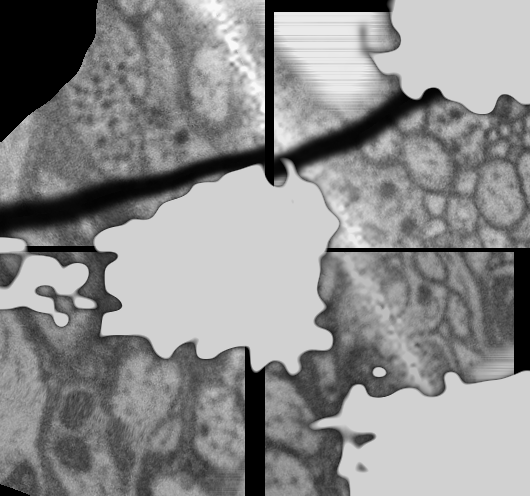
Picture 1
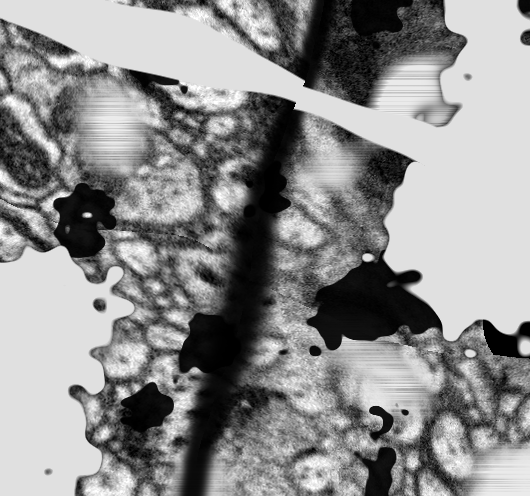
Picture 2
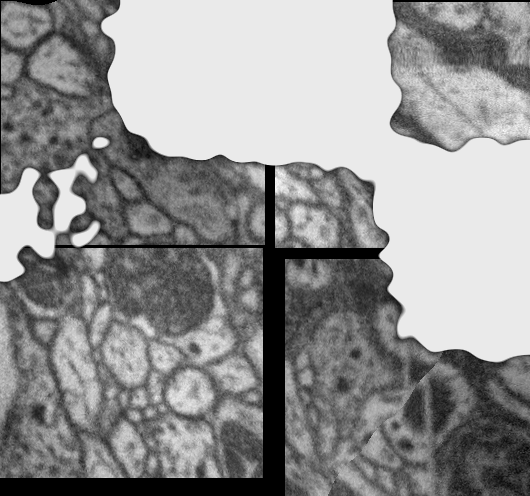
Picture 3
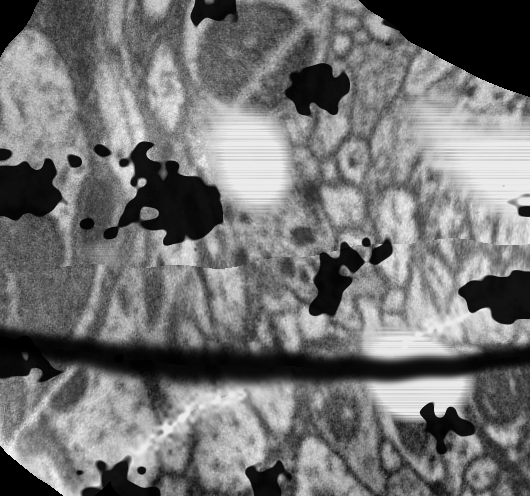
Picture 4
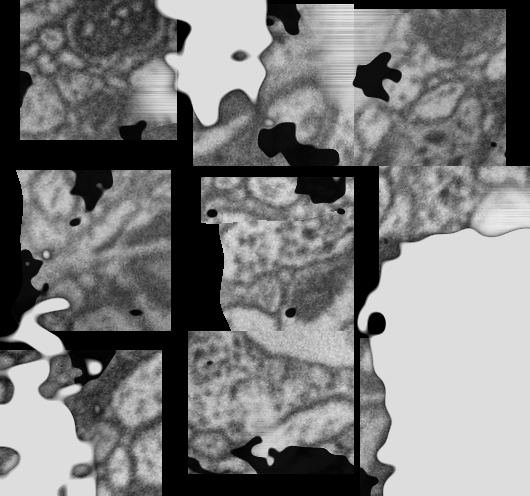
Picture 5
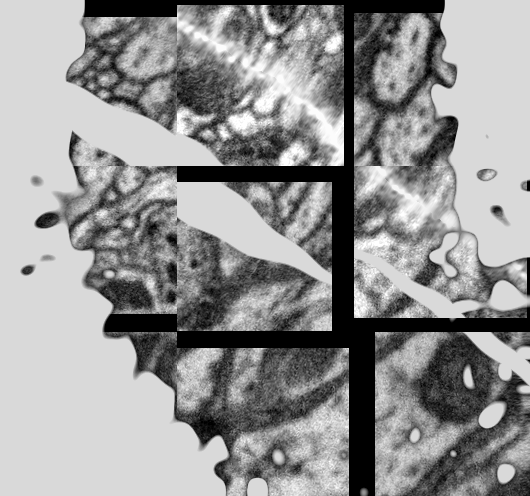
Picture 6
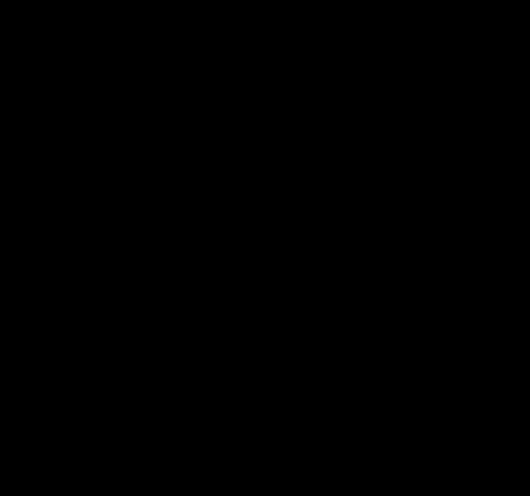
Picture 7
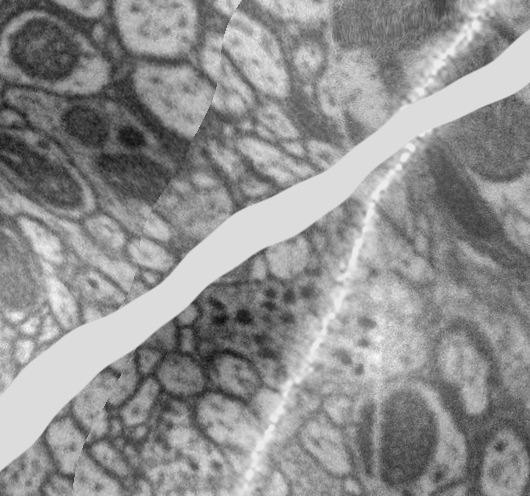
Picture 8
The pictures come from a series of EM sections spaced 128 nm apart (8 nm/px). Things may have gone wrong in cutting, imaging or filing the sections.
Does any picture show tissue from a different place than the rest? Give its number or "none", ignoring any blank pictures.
none

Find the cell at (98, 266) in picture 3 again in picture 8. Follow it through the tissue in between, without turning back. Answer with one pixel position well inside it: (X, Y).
(48, 247)

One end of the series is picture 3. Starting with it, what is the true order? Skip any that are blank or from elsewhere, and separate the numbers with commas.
3, 6, 5, 4, 8, 1, 2

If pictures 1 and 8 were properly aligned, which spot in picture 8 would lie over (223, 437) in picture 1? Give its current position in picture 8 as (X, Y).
(253, 45)

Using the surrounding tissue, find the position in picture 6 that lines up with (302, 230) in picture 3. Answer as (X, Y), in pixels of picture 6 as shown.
(283, 195)

